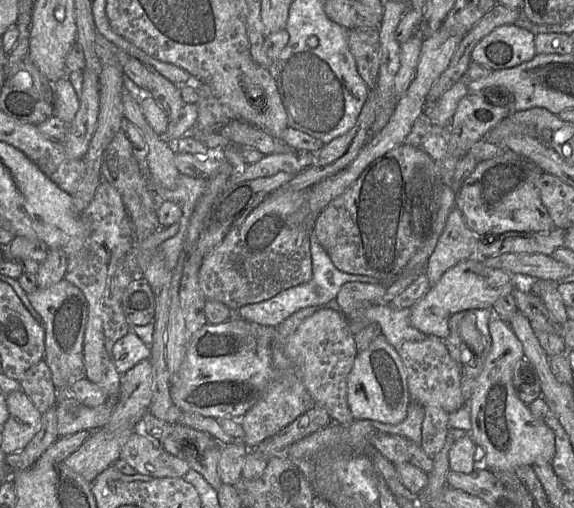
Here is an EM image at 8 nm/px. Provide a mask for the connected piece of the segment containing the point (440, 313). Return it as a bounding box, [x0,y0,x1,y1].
[410,256,517,339]

